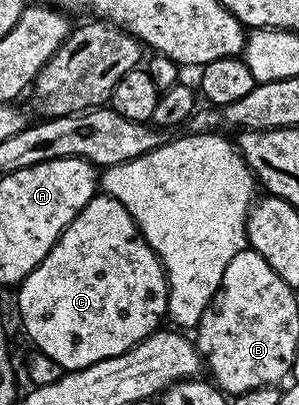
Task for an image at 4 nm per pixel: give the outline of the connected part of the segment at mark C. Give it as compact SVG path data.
M95 194L88 202L88 206L84 206L84 210L80 210L80 214L76 214L76 218L62 231L62 237L54 243L52 250L44 258L44 262L40 262L40 266L36 266L36 270L32 270L32 274L28 274L28 278L22 281L17 292L18 312L22 315L22 328L30 335L30 340L34 343L33 347L39 352L48 354L48 358L60 362L60 366L66 372L78 372L81 368L87 368L96 362L104 362L104 358L116 358L116 354L124 354L132 346L139 344L141 340L147 340L153 332L159 331L161 324L158 323L167 315L167 280L162 261L142 236L132 214L116 198L105 194Z

